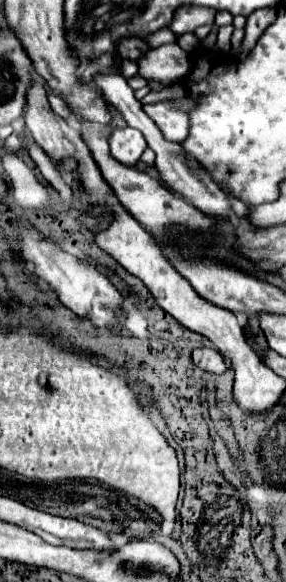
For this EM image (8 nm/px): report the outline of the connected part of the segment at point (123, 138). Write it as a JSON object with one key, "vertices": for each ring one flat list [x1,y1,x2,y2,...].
{"vertices":[[131,127,115,129,109,139,109,145,111,145,111,155,125,165,137,165,139,157,147,147,143,133]]}

